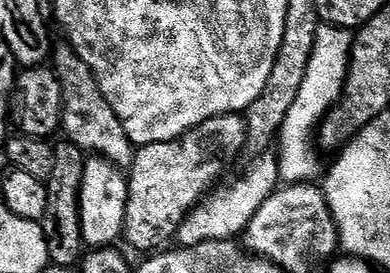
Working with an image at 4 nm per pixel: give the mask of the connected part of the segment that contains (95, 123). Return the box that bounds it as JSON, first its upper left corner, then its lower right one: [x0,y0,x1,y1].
[54,46,134,163]

